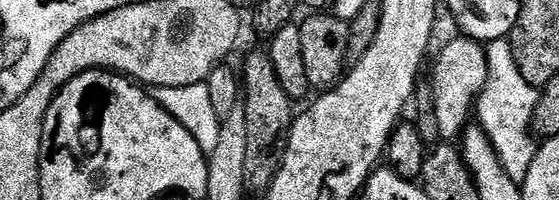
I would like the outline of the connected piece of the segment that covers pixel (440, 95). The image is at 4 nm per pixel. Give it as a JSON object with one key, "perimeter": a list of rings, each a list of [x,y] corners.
{"perimeter":[[[456,36],[453,42],[441,48],[436,58],[436,71],[432,74],[432,110],[436,113],[436,130],[444,137],[441,139],[456,140],[461,137],[466,122],[460,118],[473,113],[474,103],[480,97],[487,79],[488,55],[481,43]]]}

